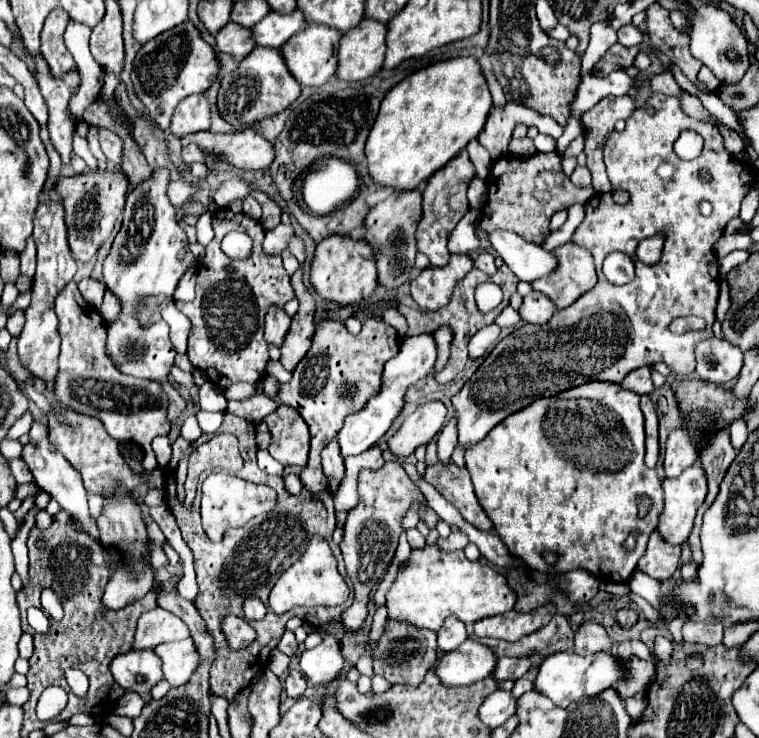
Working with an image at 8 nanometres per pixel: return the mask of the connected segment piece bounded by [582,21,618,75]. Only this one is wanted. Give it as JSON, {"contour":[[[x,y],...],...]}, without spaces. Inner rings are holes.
{"contour":[[[602,21],[602,23],[594,25],[592,33],[590,33],[588,49],[582,55],[582,75],[590,75],[592,67],[598,63],[598,59],[606,53],[608,47],[616,45],[616,41],[618,41],[616,31],[612,29],[612,25],[608,21]]]}

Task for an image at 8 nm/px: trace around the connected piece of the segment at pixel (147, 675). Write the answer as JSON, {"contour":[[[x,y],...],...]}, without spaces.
{"contour":[[[132,649],[120,653],[110,663],[110,671],[122,689],[136,693],[148,693],[164,679],[162,661],[154,649]]]}

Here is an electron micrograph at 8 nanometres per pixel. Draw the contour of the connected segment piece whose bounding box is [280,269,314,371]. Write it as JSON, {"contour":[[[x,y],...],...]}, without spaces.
{"contour":[[[298,269],[290,277],[290,283],[298,295],[300,309],[292,317],[292,325],[280,345],[280,363],[284,365],[286,371],[292,371],[298,365],[298,361],[304,357],[314,329],[314,299],[308,293],[306,285],[302,283],[302,269]]]}

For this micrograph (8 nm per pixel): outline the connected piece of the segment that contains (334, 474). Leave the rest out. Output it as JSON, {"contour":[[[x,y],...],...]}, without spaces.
{"contour":[[[332,439],[322,451],[322,469],[328,477],[328,489],[332,489],[334,493],[344,477],[344,459],[340,457],[340,447],[336,439]]]}

